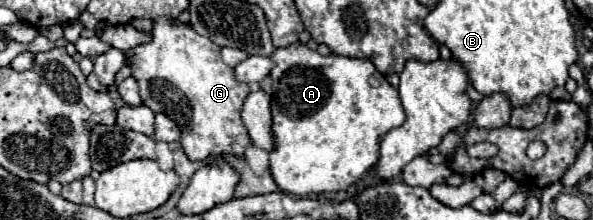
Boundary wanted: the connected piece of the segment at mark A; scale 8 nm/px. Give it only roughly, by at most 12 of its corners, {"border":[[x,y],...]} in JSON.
{"border":[[272,54],[270,172],[350,188],[406,116],[370,60]]}

